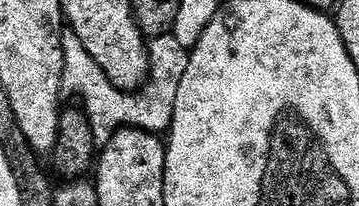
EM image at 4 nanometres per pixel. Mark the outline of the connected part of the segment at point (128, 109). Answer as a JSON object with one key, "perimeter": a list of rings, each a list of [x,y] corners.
{"perimeter":[[[70,31],[63,35],[63,88],[69,94],[80,97],[81,108],[87,114],[96,146],[102,147],[120,129],[141,129],[145,133],[163,135],[170,130],[173,107],[177,103],[179,78],[185,75],[189,53],[186,49],[171,47],[167,53],[167,74],[159,85],[144,84],[141,91],[132,95],[117,89],[97,67],[97,63],[85,51],[81,39]]]}

